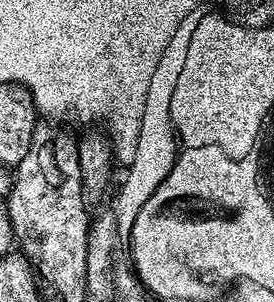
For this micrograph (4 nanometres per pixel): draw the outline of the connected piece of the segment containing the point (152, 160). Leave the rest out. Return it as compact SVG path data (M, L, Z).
M155 73L146 84L146 96L139 120L135 155L133 155L133 161L126 166L127 173L114 203L111 204L121 233L130 232L143 203L156 191L175 162L177 138L173 124L170 122L171 95L173 95L175 84L175 77L155 77Z

